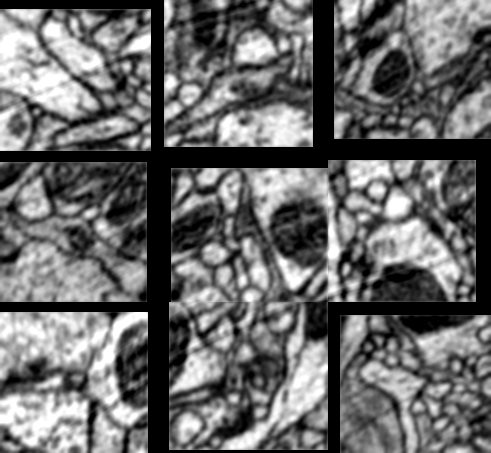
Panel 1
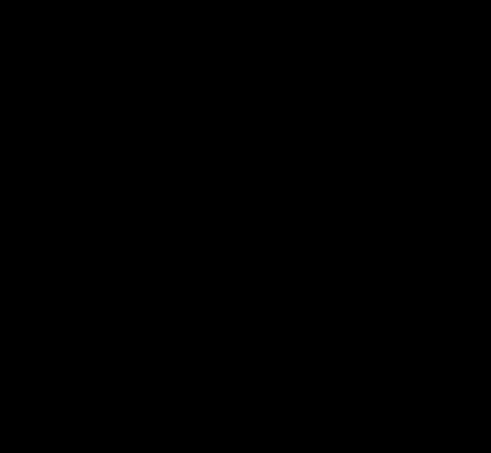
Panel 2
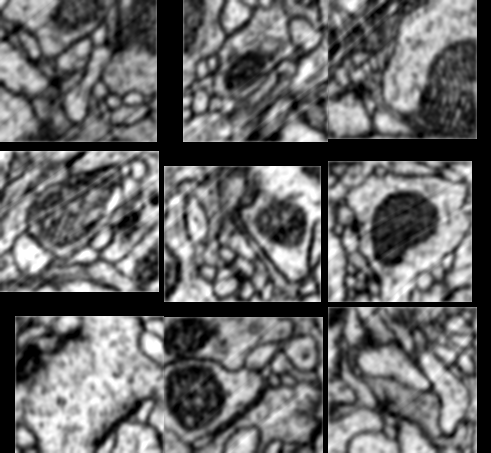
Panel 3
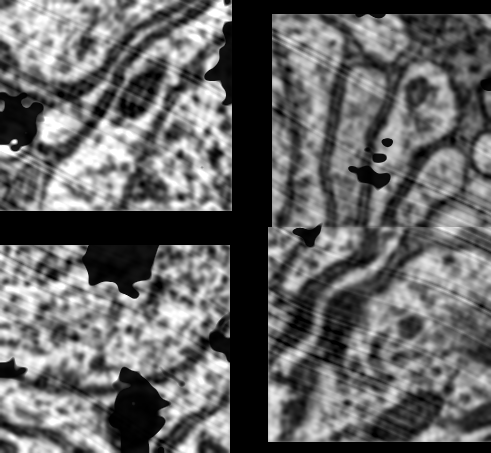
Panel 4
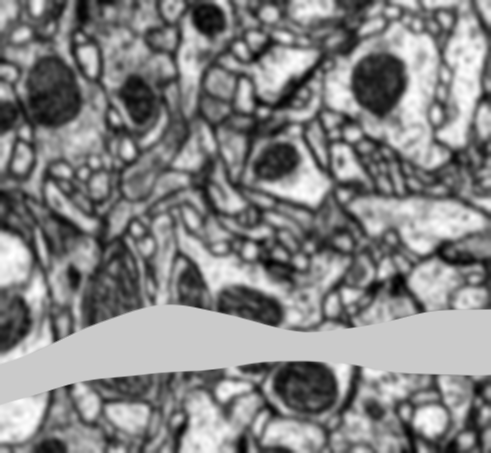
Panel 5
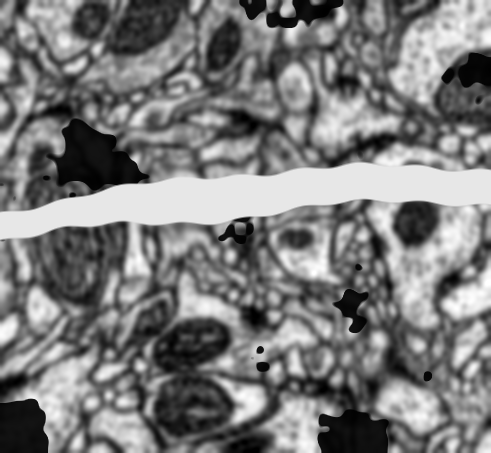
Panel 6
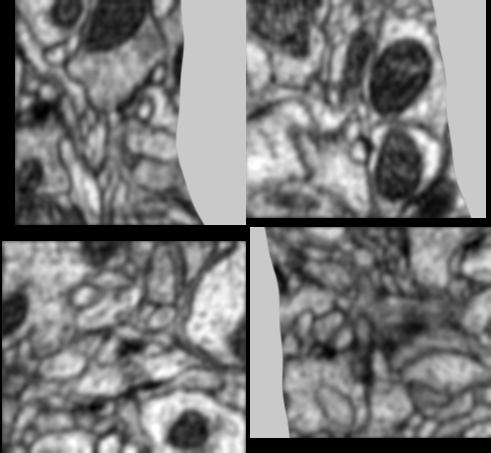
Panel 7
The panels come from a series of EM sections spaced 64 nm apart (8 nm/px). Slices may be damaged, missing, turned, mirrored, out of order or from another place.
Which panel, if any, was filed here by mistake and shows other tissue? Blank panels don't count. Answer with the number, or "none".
4

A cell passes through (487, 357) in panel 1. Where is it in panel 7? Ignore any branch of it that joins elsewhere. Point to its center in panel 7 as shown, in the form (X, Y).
(474, 320)

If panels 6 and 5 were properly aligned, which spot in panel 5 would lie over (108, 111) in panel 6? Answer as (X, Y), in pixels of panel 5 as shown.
(87, 190)

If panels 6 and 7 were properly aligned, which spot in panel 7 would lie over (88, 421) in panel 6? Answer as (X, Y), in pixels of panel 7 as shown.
(324, 166)

